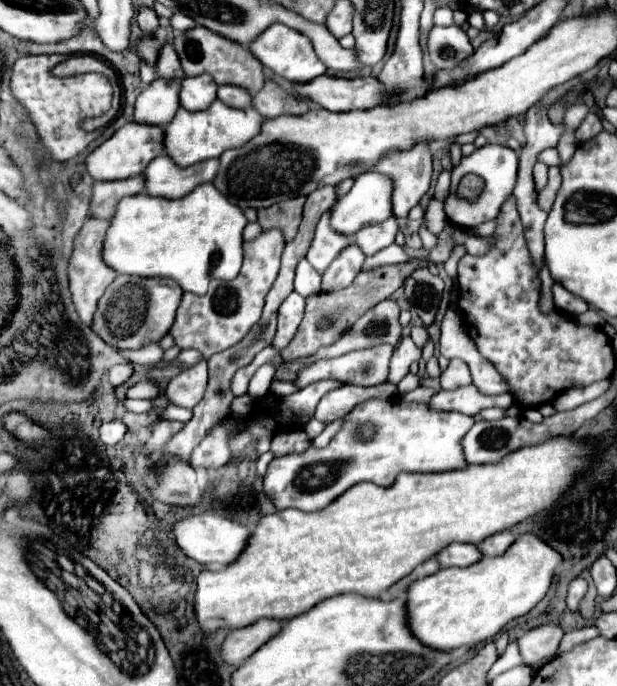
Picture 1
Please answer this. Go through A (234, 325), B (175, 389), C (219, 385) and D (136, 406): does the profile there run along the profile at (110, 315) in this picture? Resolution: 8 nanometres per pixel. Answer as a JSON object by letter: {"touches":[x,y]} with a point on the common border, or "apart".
{"A":{"touches":[175,312]},"B":"apart","C":"apart","D":"apart"}

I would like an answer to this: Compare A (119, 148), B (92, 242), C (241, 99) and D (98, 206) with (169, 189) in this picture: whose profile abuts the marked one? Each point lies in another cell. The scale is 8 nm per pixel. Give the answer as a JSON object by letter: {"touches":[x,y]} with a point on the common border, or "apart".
{"A":{"touches":[151,160]},"B":"apart","C":"apart","D":{"touches":[144,182]}}

